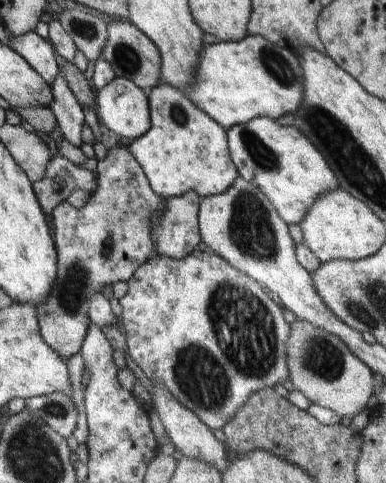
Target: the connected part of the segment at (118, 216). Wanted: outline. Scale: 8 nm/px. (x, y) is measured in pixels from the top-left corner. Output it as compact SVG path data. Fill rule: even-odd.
M117 146L106 151L106 157L98 160L93 172L97 180L97 187L90 195L89 203L83 209L75 209L67 201L62 201L52 211L54 223L54 246L58 257L58 275L54 281L54 291L46 299L46 303L38 303L36 317L39 325L39 337L63 362L77 353L80 354L82 343L86 338L86 331L91 325L88 315L88 301L94 293L99 293L104 285L116 283L116 281L130 280L134 271L151 259L154 251L154 243L150 239L152 235L152 221L158 217L158 213L166 207L164 199L152 191L144 175L144 171L136 162L136 159L127 151Z

